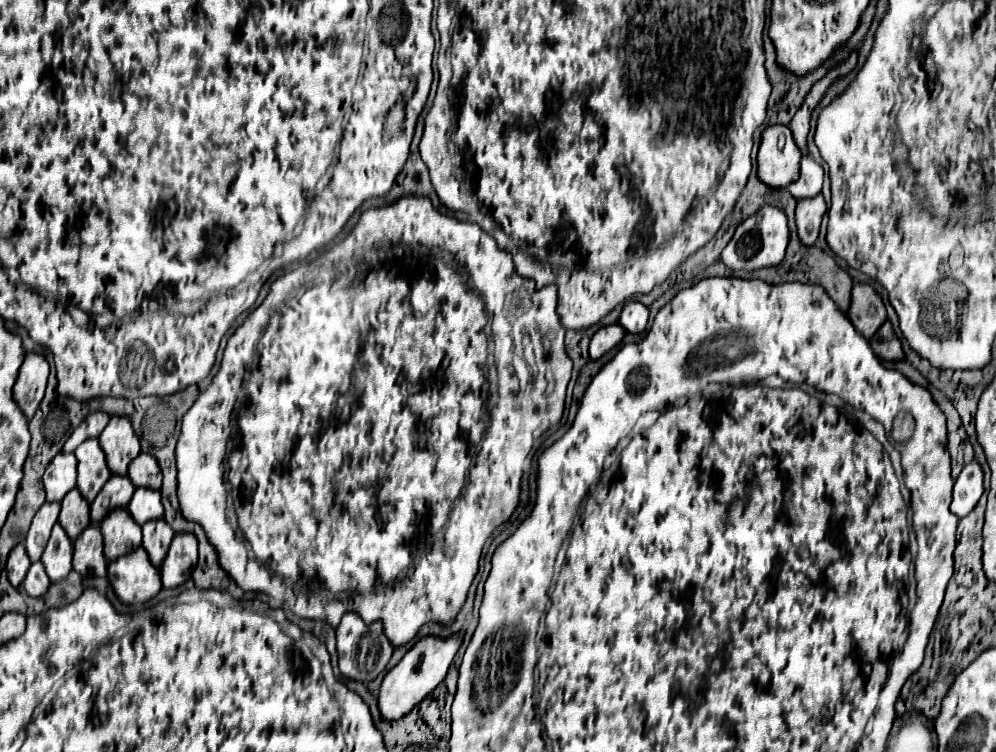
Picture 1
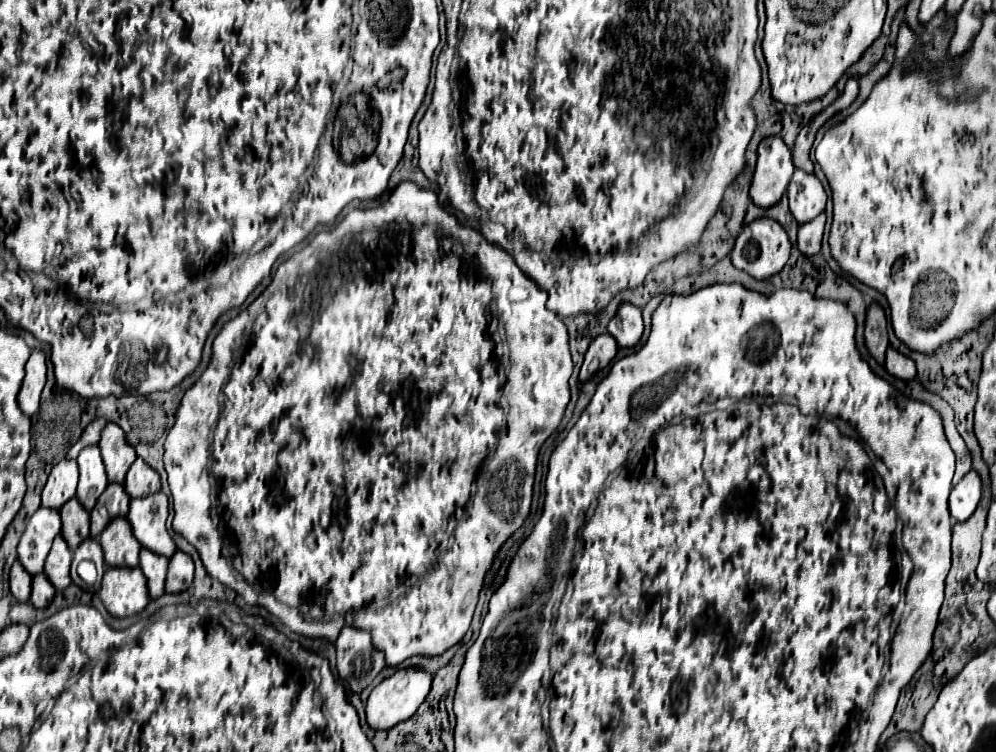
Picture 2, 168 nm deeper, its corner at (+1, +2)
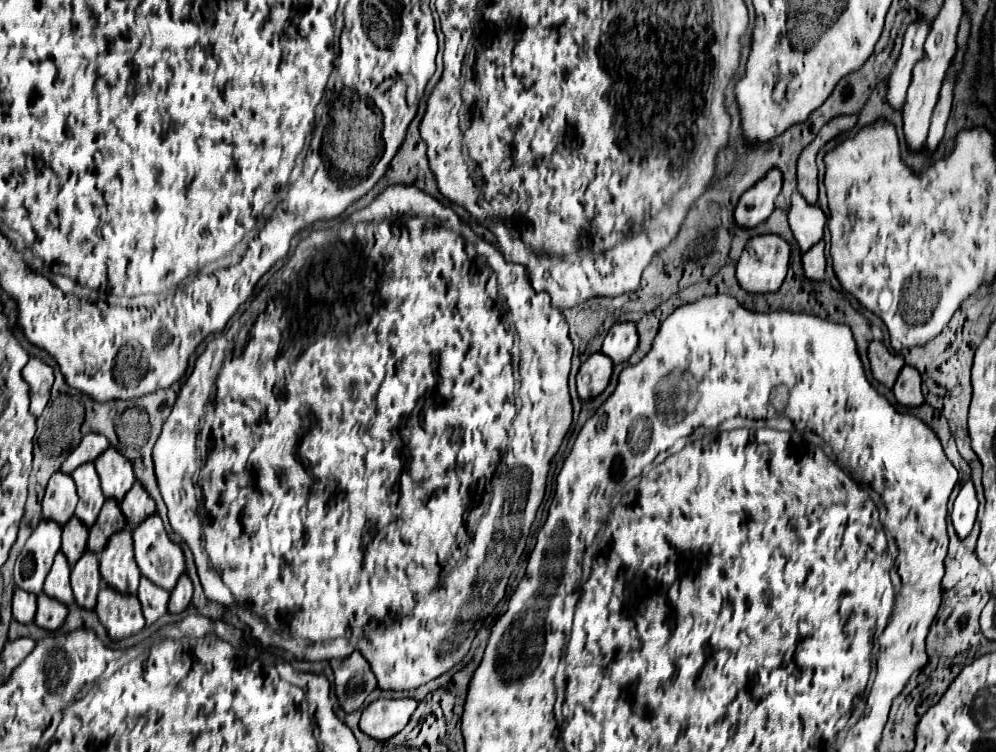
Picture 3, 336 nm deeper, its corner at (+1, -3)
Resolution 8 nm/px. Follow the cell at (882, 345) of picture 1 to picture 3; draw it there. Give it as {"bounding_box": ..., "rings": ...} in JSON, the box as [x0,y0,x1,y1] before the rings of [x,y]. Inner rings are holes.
{"bounding_box":[893,366,925,406],"rings":[[[903,366],[899,370],[899,376],[893,384],[893,394],[903,406],[921,406],[925,402],[921,394],[921,376],[913,366]]]}

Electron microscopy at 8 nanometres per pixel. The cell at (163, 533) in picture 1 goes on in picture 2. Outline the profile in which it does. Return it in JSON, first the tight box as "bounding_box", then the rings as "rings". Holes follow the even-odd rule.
{"bounding_box":[139,549,167,599],"rings":[[[141,549],[141,563],[139,569],[147,579],[149,599],[159,599],[165,593],[165,575],[167,575],[167,559],[161,555],[153,555],[147,549]]]}

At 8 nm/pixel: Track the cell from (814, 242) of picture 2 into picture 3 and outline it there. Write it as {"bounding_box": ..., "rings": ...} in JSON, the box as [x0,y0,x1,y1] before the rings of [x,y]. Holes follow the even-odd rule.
{"bounding_box":[803,242,825,280],"rings":[[[817,242],[803,254],[803,270],[805,276],[811,280],[823,280],[825,278],[825,242]]]}

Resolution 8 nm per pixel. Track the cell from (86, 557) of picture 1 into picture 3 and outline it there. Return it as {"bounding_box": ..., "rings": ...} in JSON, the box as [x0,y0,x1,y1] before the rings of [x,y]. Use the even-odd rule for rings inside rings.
{"bounding_box":[71,552,101,610],"rings":[[[85,552],[71,568],[71,588],[75,594],[75,602],[81,608],[93,610],[99,586],[101,586],[99,558],[93,552]]]}

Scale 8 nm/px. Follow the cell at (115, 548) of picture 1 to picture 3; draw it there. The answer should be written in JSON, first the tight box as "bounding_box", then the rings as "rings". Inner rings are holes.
{"bounding_box":[99,528,141,594],"rings":[[[123,528],[109,538],[107,546],[99,554],[99,570],[101,578],[111,588],[123,594],[137,594],[141,572],[135,564],[129,528]]]}

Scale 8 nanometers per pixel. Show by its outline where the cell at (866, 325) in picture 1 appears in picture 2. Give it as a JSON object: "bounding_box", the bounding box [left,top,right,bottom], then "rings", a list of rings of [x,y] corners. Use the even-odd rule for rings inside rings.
{"bounding_box":[865,303,889,365],"rings":[[[873,303],[867,311],[867,323],[865,323],[865,343],[871,353],[871,357],[883,365],[885,363],[885,351],[889,347],[887,339],[887,317],[885,311]]]}

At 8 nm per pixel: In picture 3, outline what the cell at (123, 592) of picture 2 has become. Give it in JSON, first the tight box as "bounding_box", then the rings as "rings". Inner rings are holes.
{"bounding_box":[95,586,145,640],"rings":[[[111,586],[101,588],[95,612],[113,640],[137,634],[145,626],[139,598],[133,594],[121,594]]]}

